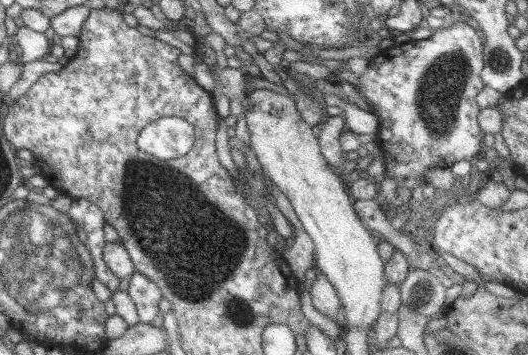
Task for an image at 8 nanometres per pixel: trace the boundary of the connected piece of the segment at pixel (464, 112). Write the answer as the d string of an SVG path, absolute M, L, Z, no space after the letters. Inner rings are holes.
M462 21L454 22L450 27L441 27L436 29L431 33L428 38L422 39L419 42L407 42L394 44L389 43L383 45L382 48L378 51L377 54L374 54L369 58L368 66L364 70L363 75L355 75L350 71L346 70L345 66L342 65L337 71L333 72L331 80L335 84L340 82L347 82L350 86L358 92L360 96L364 96L364 100L370 105L372 111L378 119L378 128L376 130L375 143L379 146L381 153L383 154L383 165L385 168L385 176L389 176L398 188L408 188L411 190L415 186L422 187L427 181L425 174L432 170L433 168L449 168L454 162L459 160L467 160L471 163L482 155L484 147L482 145L482 132L477 123L477 116L479 110L479 104L476 104L474 97L476 94L483 89L482 81L480 80L480 71L483 67L483 39L480 37L478 30L474 30L470 26L466 25Z

